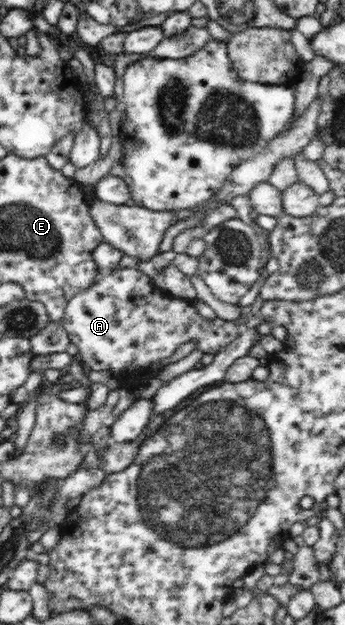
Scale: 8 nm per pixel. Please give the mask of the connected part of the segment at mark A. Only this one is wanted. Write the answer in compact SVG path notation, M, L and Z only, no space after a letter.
M122 268L118 274L104 276L96 282L96 286L90 286L86 291L75 295L66 306L64 316L60 320L61 327L69 334L69 339L76 346L76 353L80 354L80 361L86 371L110 371L112 375L120 379L119 388L141 388L147 373L151 373L150 365L173 356L186 342L197 340L198 347L204 353L220 353L241 332L236 325L236 320L217 318L215 321L198 318L198 312L194 306L190 306L188 300L182 298L168 298L156 288L153 280L138 269Z

